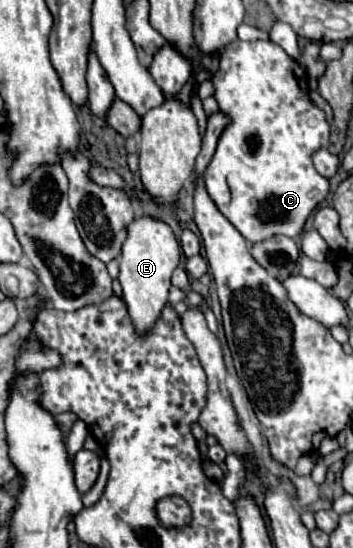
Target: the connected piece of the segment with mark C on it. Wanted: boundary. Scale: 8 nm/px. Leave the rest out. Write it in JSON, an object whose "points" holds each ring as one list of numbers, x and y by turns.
{"points":[[234,40,222,50,220,66,212,80,216,86,214,98,218,100,220,110,230,116,230,124,222,132,216,154,204,174,210,198,252,244,276,234,296,238,302,232,310,212,328,194,328,180,316,172,312,152,328,146,330,128,326,128,326,114,308,98,306,74,298,62,294,62,278,44,270,40]]}

